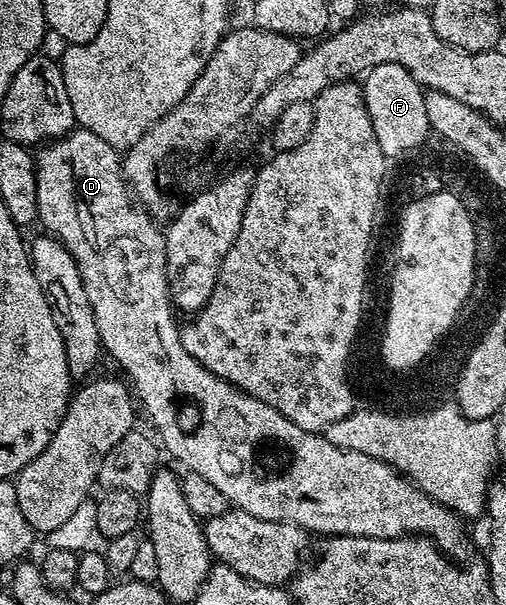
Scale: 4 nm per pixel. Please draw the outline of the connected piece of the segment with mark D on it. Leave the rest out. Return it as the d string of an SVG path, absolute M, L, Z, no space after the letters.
M78 128L60 140L47 143L37 153L36 167L38 169L36 174L36 182L38 183L36 186L37 223L43 224L46 227L43 229L49 235L57 236L58 241L72 254L72 258L80 270L80 278L84 278L84 291L88 293L88 302L92 302L92 314L96 314L96 330L100 330L105 355L107 357L110 355L126 371L125 379L132 385L132 392L137 403L141 407L142 404L146 407L146 412L150 415L155 430L158 431L159 437L157 436L157 439L160 441L161 447L165 451L167 448L183 464L183 469L186 472L195 472L200 474L200 478L208 478L208 482L212 482L212 486L217 486L220 494L224 494L224 498L228 498L233 507L244 510L256 518L264 518L277 524L294 524L297 528L306 529L310 534L323 532L321 535L326 538L331 536L367 536L381 540L395 540L398 536L425 536L427 540L433 540L440 551L451 560L466 562L471 559L470 536L466 533L467 521L457 512L453 512L451 508L446 508L428 494L424 494L411 480L396 471L392 465L380 462L368 454L345 452L332 446L332 442L328 442L325 435L300 430L300 426L296 426L296 422L288 422L288 418L284 418L284 414L280 414L280 410L272 410L272 406L252 398L246 392L241 392L236 386L229 384L227 380L221 380L219 376L212 374L204 366L200 366L200 362L196 362L196 358L192 358L192 354L188 354L188 350L184 350L179 321L174 321L176 309L170 303L170 282L166 279L166 237L163 229L154 225L157 224L155 217L151 216L138 203L134 193L130 191L129 183L122 174L122 156L119 149L108 146L108 142L104 142L104 138L92 134L87 128Z

